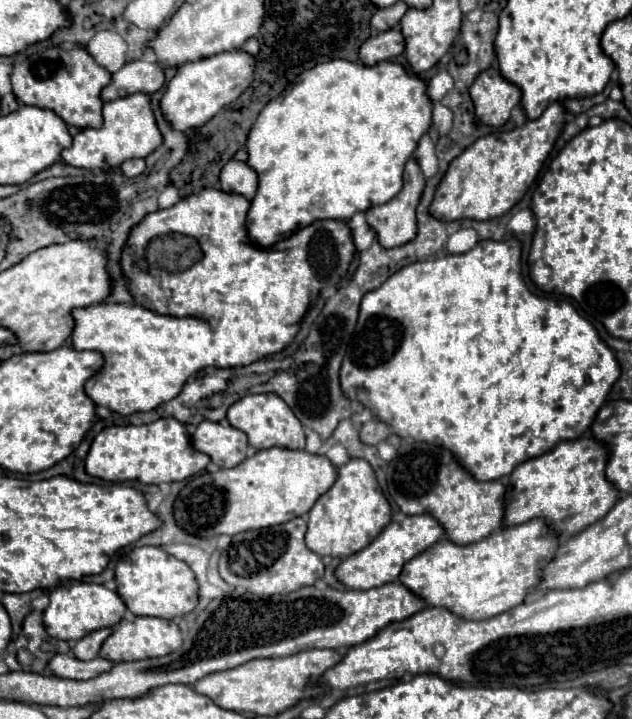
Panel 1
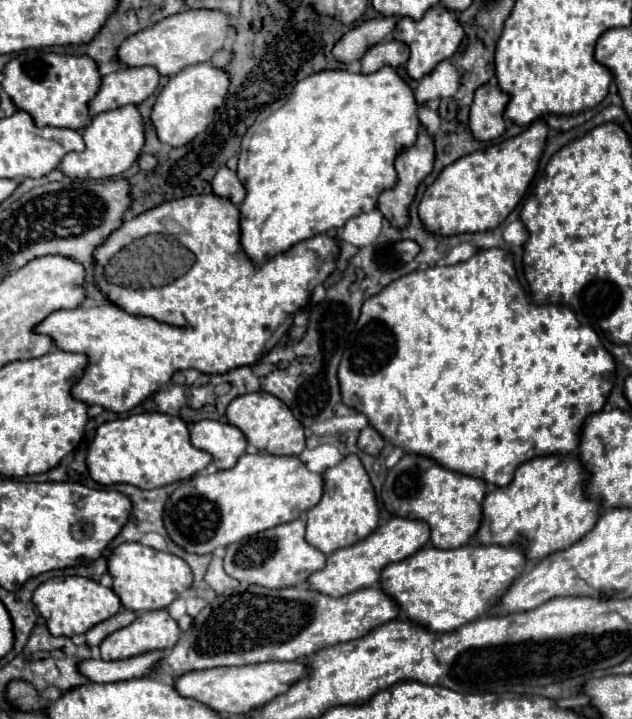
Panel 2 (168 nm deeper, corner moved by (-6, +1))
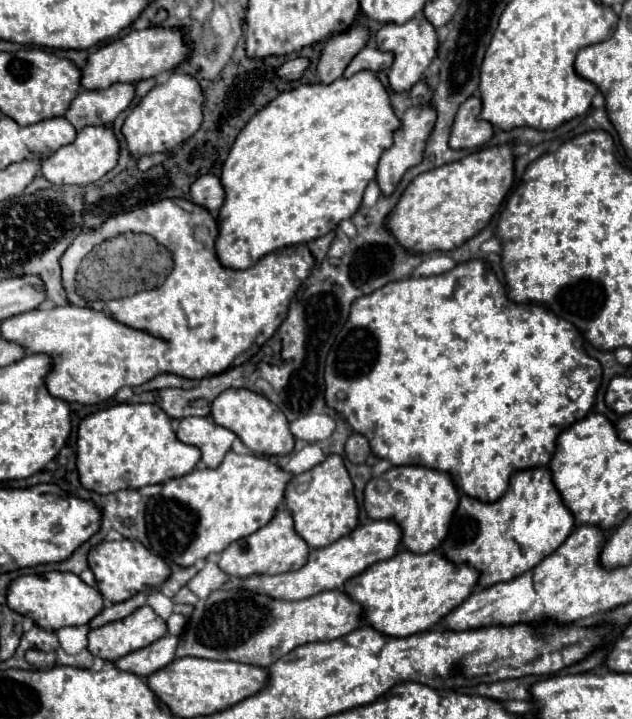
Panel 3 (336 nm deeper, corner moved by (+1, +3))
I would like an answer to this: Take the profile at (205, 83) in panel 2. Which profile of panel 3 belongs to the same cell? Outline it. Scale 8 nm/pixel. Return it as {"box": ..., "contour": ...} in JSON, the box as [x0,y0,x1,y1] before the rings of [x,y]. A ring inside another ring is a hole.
{"box":[123,73,203,157],"contour":[[[171,73],[171,77],[155,85],[141,103],[129,113],[123,125],[123,135],[133,157],[147,153],[167,153],[195,135],[203,121],[203,89],[199,81],[193,77],[185,77],[185,73]]]}

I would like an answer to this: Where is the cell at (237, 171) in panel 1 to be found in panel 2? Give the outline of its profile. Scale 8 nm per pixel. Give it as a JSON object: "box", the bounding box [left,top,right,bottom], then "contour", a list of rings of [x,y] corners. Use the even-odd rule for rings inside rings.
{"box":[212,167,244,205],"contour":[[[220,167],[220,171],[212,179],[212,193],[230,199],[234,205],[240,205],[244,199],[244,185],[240,183],[240,179],[236,179],[234,171]]]}

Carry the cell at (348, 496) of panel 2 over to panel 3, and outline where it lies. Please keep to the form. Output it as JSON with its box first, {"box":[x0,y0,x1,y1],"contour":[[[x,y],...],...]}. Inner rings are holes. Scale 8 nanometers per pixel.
{"box":[285,455,359,549],"contour":[[[329,455],[311,471],[295,475],[287,485],[285,505],[291,509],[295,531],[311,549],[331,545],[333,541],[345,537],[345,533],[351,533],[359,523],[359,505],[355,499],[353,481],[341,455]]]}

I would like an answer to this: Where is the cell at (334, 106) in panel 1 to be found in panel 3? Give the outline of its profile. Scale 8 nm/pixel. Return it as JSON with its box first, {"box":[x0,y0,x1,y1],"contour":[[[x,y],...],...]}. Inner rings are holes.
{"box":[215,71,401,269],"contour":[[[359,71],[353,77],[341,77],[329,85],[323,83],[313,83],[313,85],[299,85],[295,89],[283,91],[281,95],[277,95],[271,103],[267,103],[263,109],[259,109],[249,121],[247,125],[241,129],[241,133],[237,135],[233,149],[229,151],[227,161],[223,163],[223,171],[221,171],[221,183],[225,189],[225,203],[219,209],[219,237],[215,243],[217,249],[217,257],[225,267],[231,269],[249,269],[251,265],[255,265],[261,257],[265,257],[271,251],[277,251],[281,247],[287,245],[297,245],[297,243],[309,243],[317,237],[327,235],[329,231],[333,231],[343,219],[349,219],[361,205],[361,197],[363,191],[367,187],[367,183],[371,179],[375,179],[377,173],[377,163],[379,163],[379,155],[393,143],[393,133],[401,129],[401,121],[397,119],[393,107],[391,107],[391,97],[387,93],[387,89],[383,87],[383,83],[377,79],[377,75],[373,71]]]}

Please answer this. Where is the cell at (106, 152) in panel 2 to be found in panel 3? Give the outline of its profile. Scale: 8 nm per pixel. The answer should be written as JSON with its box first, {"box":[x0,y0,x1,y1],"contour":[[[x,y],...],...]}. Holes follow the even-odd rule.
{"box":[43,125,119,185],"contour":[[[87,125],[77,133],[75,143],[57,149],[51,157],[47,157],[43,165],[43,175],[55,185],[89,185],[99,181],[105,173],[109,173],[119,161],[119,139],[111,125]]]}

